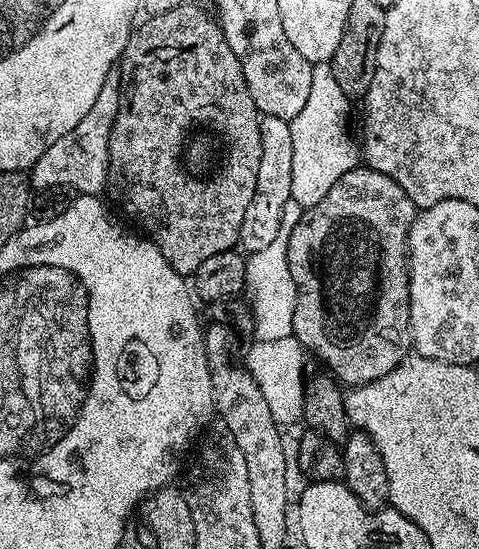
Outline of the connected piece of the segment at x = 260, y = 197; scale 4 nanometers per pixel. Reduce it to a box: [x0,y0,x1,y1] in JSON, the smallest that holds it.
[239,117,291,254]

